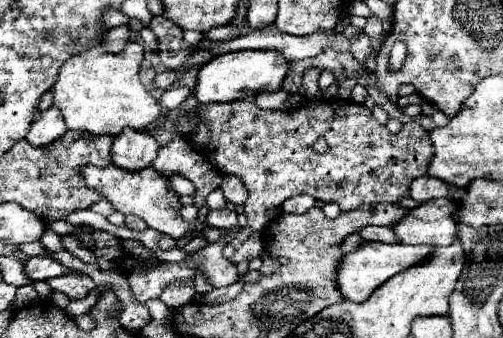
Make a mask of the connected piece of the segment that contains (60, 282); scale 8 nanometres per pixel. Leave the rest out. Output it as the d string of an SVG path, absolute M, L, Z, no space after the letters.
M70 270L62 276L56 276L56 278L48 278L46 280L48 286L52 290L58 290L58 292L64 292L68 294L70 300L78 300L78 298L84 298L90 290L96 288L94 280L88 276L88 274L82 274L78 270Z

